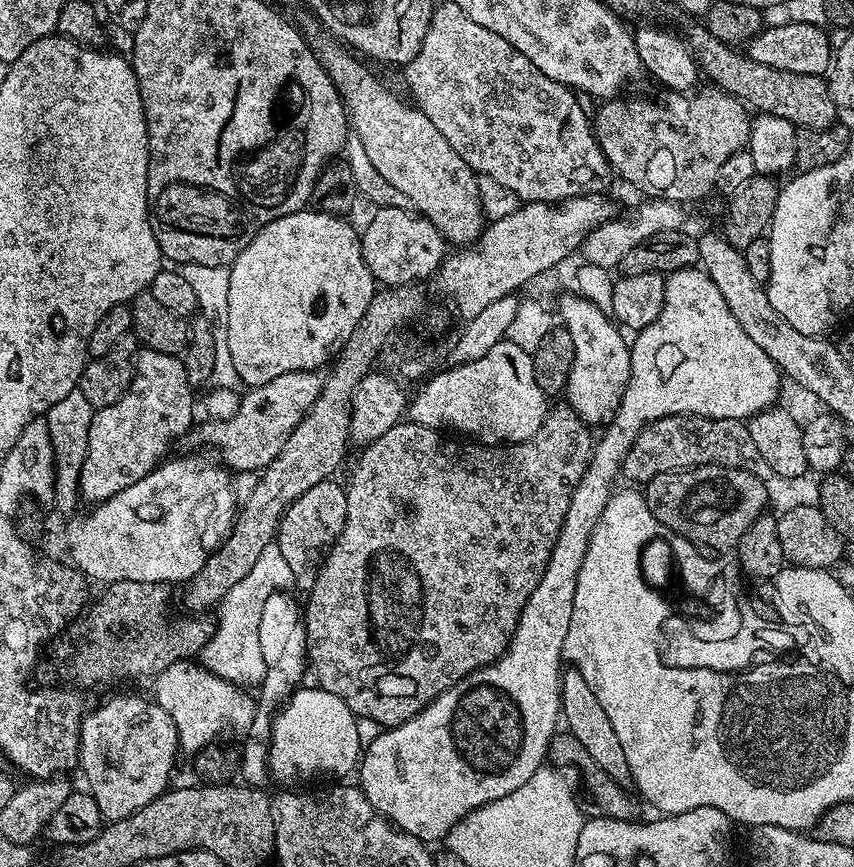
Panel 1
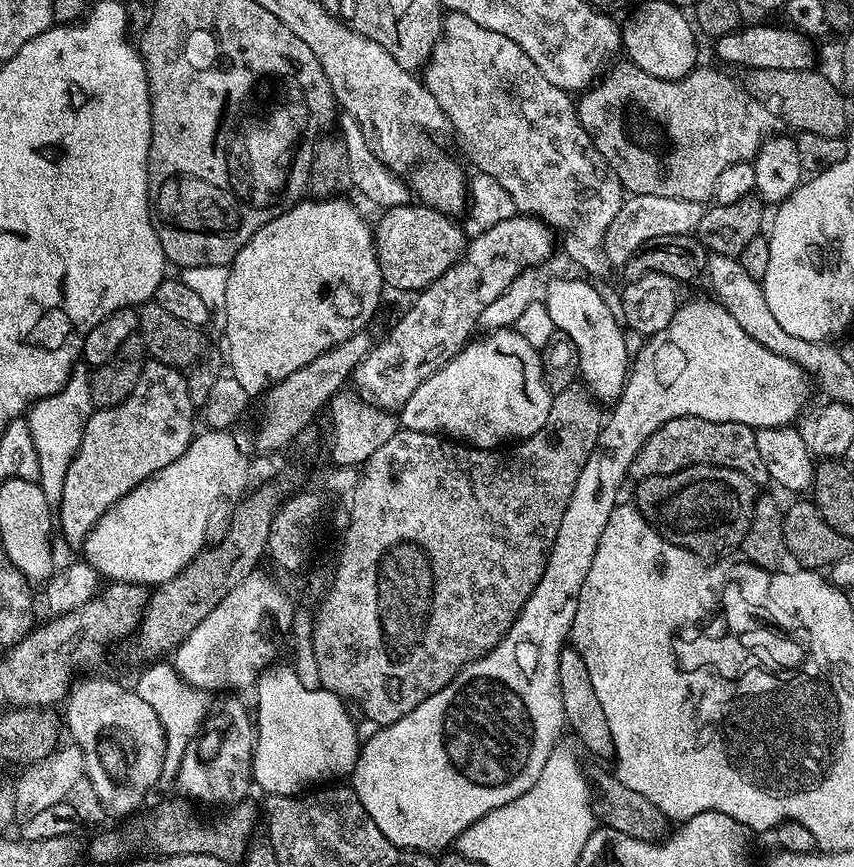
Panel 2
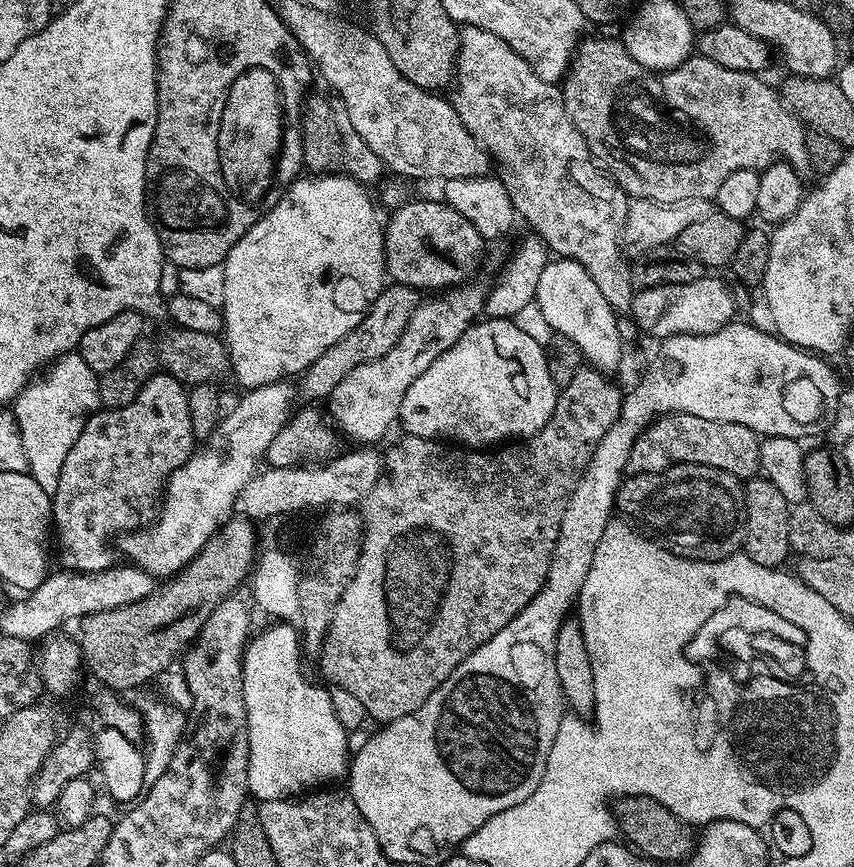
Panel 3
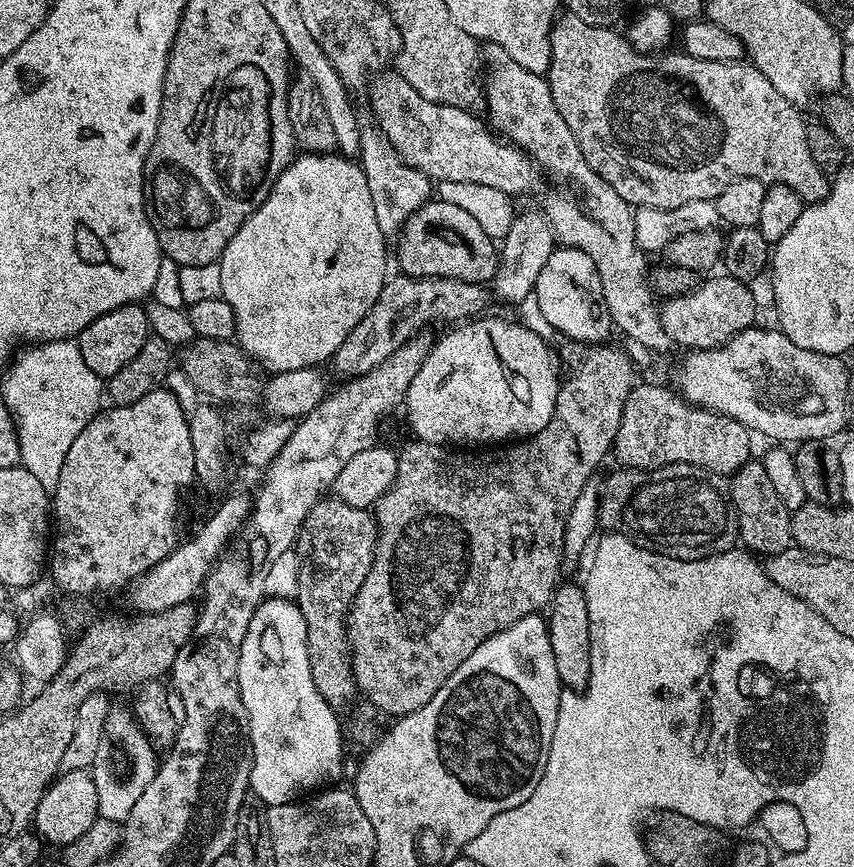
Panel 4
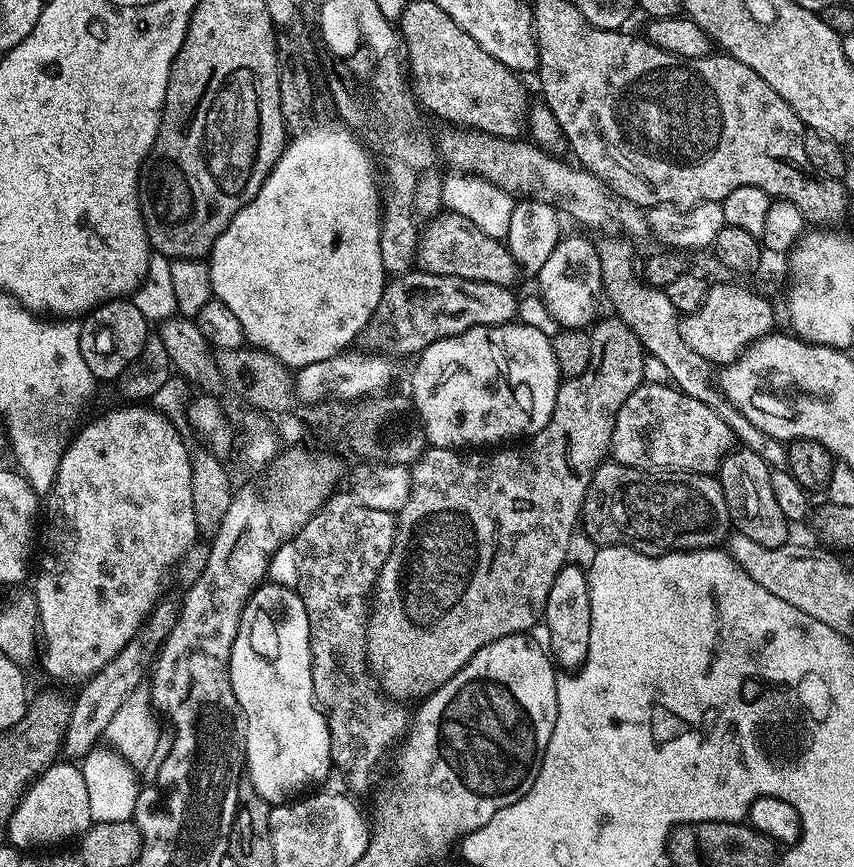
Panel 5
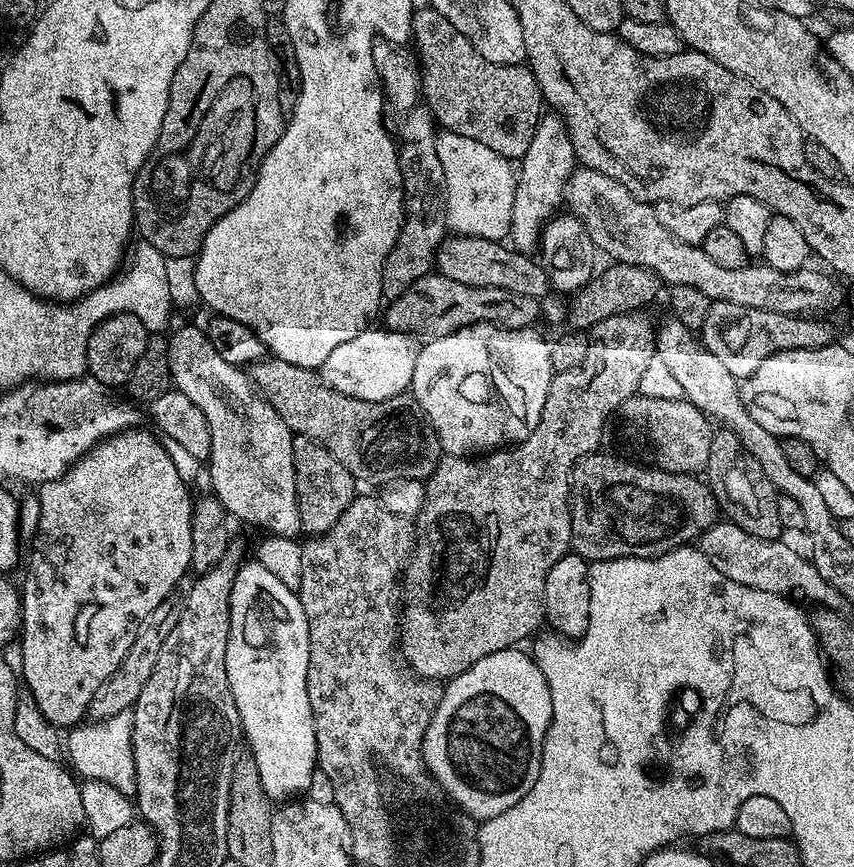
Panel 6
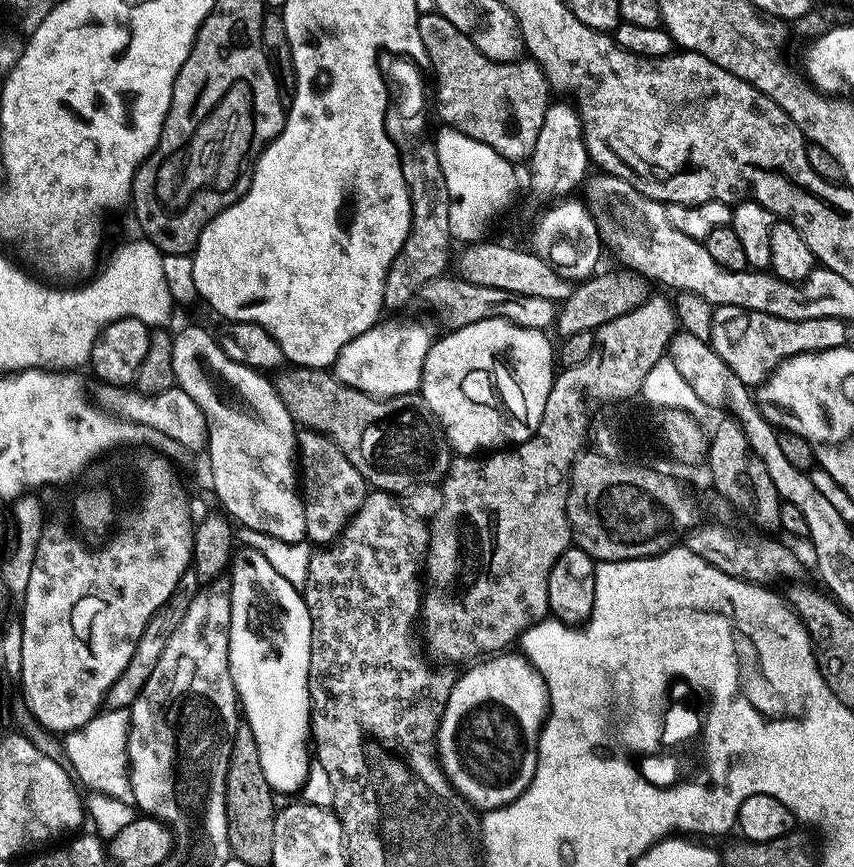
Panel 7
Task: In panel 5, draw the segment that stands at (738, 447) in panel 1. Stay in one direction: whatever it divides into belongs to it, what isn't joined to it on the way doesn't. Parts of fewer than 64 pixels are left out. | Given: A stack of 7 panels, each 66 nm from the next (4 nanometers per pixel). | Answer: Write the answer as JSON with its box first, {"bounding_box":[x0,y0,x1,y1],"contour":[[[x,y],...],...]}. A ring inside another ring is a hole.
{"bounding_box":[610,382,734,474],"contour":[[[641,382],[634,394],[622,402],[622,410],[618,410],[618,418],[614,418],[610,456],[615,463],[631,468],[716,474],[720,471],[720,463],[733,448],[734,435],[730,426],[715,410],[706,406],[706,402],[690,398],[668,382]]]}

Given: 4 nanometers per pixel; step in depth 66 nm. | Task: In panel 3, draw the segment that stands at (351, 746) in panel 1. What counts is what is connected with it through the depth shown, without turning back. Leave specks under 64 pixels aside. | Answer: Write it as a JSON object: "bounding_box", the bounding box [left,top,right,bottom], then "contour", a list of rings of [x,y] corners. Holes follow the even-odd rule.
{"bounding_box":[244,622,350,801],"contour":[[[272,622],[272,625],[265,630],[261,636],[253,635],[249,639],[244,650],[244,701],[246,702],[246,718],[248,719],[248,741],[250,742],[250,762],[248,763],[248,790],[257,801],[299,797],[301,794],[311,793],[321,786],[328,786],[331,780],[336,780],[345,775],[350,763],[350,748],[348,752],[348,736],[344,733],[344,724],[340,721],[340,716],[336,713],[336,708],[332,705],[332,700],[328,697],[327,687],[319,688],[316,684],[311,684],[304,677],[304,672],[300,669],[300,652],[302,653],[302,636],[291,623]]]}

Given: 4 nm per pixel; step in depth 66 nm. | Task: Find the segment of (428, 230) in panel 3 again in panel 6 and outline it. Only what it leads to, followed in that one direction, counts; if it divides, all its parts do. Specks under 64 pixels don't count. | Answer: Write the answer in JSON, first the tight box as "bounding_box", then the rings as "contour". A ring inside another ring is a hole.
{"bounding_box":[436,235,550,299],"contour":[[[453,235],[440,245],[436,268],[439,275],[468,286],[490,286],[491,288],[511,290],[526,297],[543,299],[550,281],[547,269],[531,255],[509,248],[501,241],[480,239],[474,236]]]}

